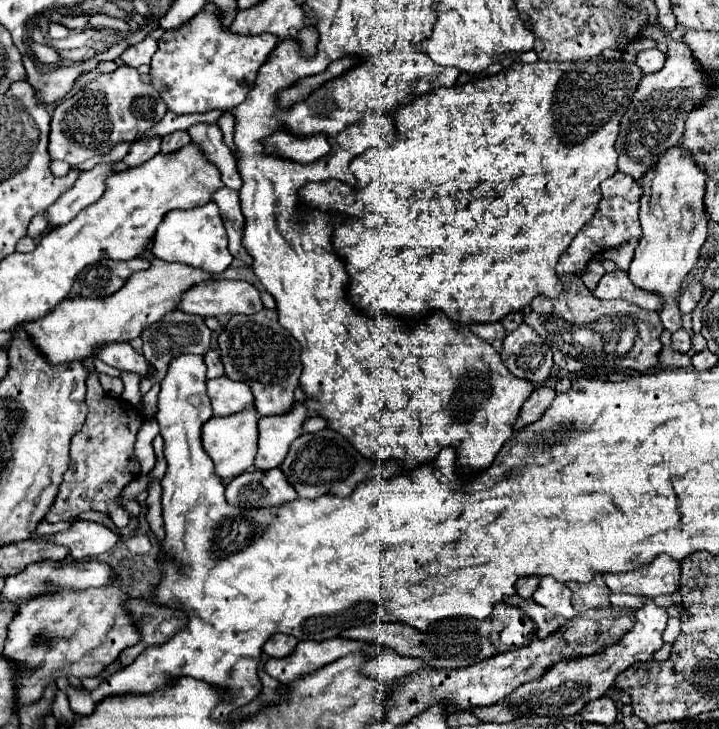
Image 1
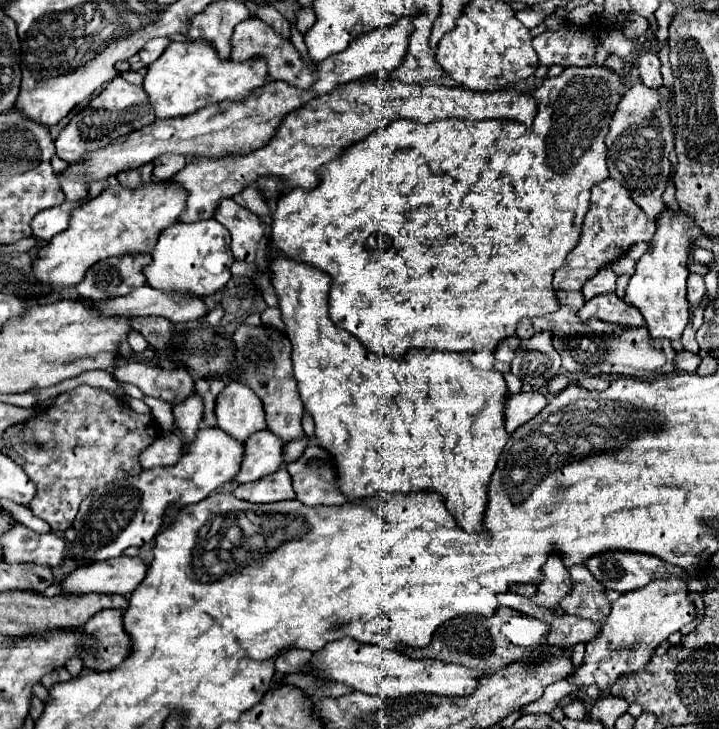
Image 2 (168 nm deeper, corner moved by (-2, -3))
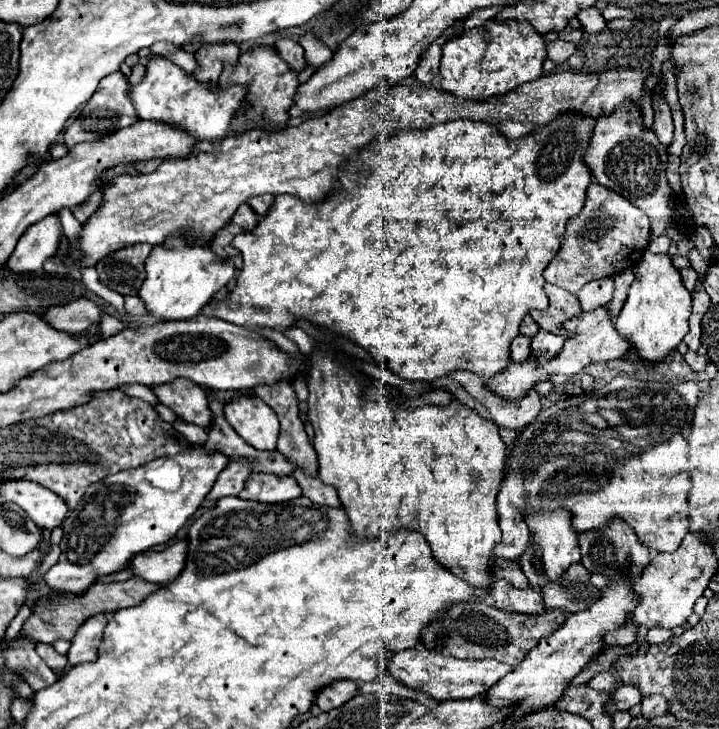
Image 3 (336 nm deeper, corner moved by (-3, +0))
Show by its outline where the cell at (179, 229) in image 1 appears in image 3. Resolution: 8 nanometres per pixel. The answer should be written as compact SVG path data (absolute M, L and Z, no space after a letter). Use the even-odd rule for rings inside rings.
M172 236L166 246L156 246L146 260L146 280L138 292L148 316L158 322L164 320L190 320L214 294L228 284L234 276L234 266L216 256L210 246L190 246L184 236Z

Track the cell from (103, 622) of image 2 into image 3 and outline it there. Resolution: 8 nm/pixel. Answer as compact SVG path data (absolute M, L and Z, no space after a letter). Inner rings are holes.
M92 616L88 622L84 622L80 626L80 630L72 638L72 646L66 654L66 658L72 666L76 666L80 662L94 662L96 660L96 652L102 642L102 634L104 634L106 624L108 624L106 616Z

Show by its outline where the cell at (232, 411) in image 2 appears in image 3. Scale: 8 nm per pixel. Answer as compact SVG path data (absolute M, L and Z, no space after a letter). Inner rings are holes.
M238 396L224 406L224 416L256 450L276 450L280 424L270 406L258 396Z

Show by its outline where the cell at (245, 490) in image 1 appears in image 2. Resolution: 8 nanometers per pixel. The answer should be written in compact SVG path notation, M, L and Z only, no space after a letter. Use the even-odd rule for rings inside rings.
M279 469L259 481L243 483L233 493L237 495L237 499L251 501L251 503L275 503L275 501L295 499L291 477L285 469Z

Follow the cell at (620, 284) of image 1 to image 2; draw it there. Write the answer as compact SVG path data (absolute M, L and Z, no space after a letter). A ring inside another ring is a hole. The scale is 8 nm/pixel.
M603 293L603 295L597 295L589 301L585 301L585 305L579 311L579 317L581 319L599 317L613 325L631 325L631 327L643 325L643 315L639 315L639 311L635 311L635 307L625 303L615 293Z

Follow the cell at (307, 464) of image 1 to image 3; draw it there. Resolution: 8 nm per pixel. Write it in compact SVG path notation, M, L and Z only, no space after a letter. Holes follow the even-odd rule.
M294 470L292 476L294 476L294 480L300 484L302 494L304 494L306 498L310 498L312 502L316 502L316 504L326 504L326 506L336 506L336 508L342 506L338 494L336 494L336 490L334 490L332 486L326 486L318 476L312 478L312 476L304 474L302 470Z

